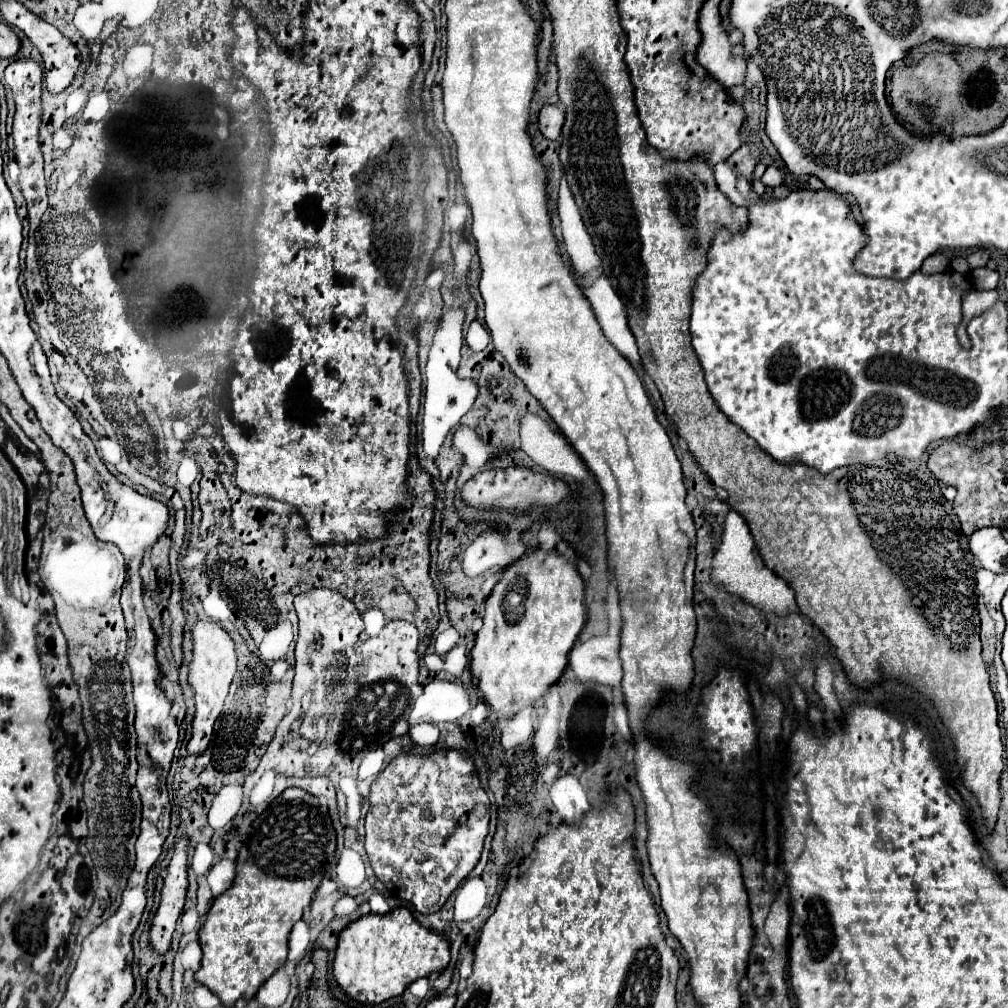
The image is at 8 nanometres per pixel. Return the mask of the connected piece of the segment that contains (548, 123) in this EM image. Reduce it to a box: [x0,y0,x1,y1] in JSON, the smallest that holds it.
[539,104,565,140]

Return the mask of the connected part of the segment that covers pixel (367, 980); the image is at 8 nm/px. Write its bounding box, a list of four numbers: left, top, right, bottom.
[333,908,449,1004]

